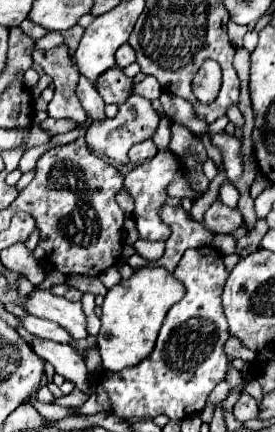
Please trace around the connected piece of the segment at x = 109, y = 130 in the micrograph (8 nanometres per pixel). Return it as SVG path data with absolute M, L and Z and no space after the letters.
M131 95L131 97L127 99L127 103L121 105L117 117L93 123L93 125L87 129L85 139L87 139L87 145L89 145L93 151L111 157L111 159L117 161L119 165L127 165L127 163L129 163L127 151L131 149L131 145L141 143L141 141L145 141L145 139L151 139L153 133L155 133L155 129L157 129L157 125L159 125L159 117L157 117L155 109L151 107L151 101L147 101L147 99L141 97L141 95Z

